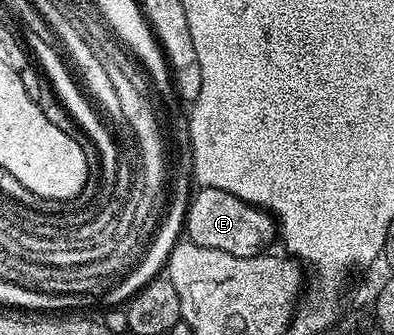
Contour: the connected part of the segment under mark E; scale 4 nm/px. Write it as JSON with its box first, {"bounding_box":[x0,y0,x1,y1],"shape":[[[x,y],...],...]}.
{"bounding_box":[183,187,279,258],"shape":[[[198,187],[196,191],[189,197],[183,229],[192,244],[207,246],[207,250],[223,250],[235,254],[235,258],[251,258],[262,255],[268,249],[265,247],[278,239],[279,229],[272,212],[249,204],[227,190]]]}

